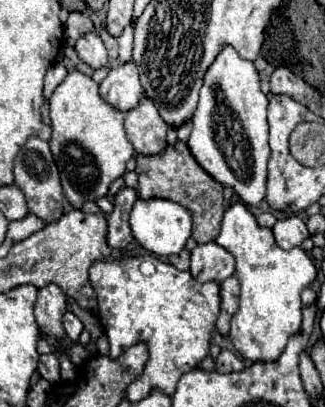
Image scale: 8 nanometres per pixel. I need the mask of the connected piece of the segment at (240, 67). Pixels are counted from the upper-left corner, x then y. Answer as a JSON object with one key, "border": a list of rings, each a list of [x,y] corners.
{"border":[[[223,46],[205,72],[187,144],[195,160],[223,186],[231,186],[245,204],[255,206],[265,198],[269,160],[267,96],[259,88],[253,62],[241,58],[233,46]]]}

